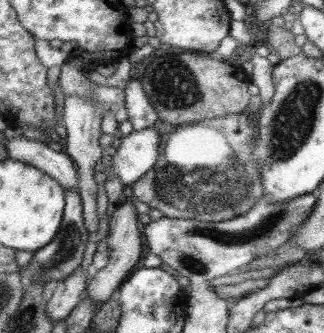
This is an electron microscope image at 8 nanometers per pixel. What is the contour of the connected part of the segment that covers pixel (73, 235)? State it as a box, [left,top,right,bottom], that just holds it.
[22,189,88,284]

